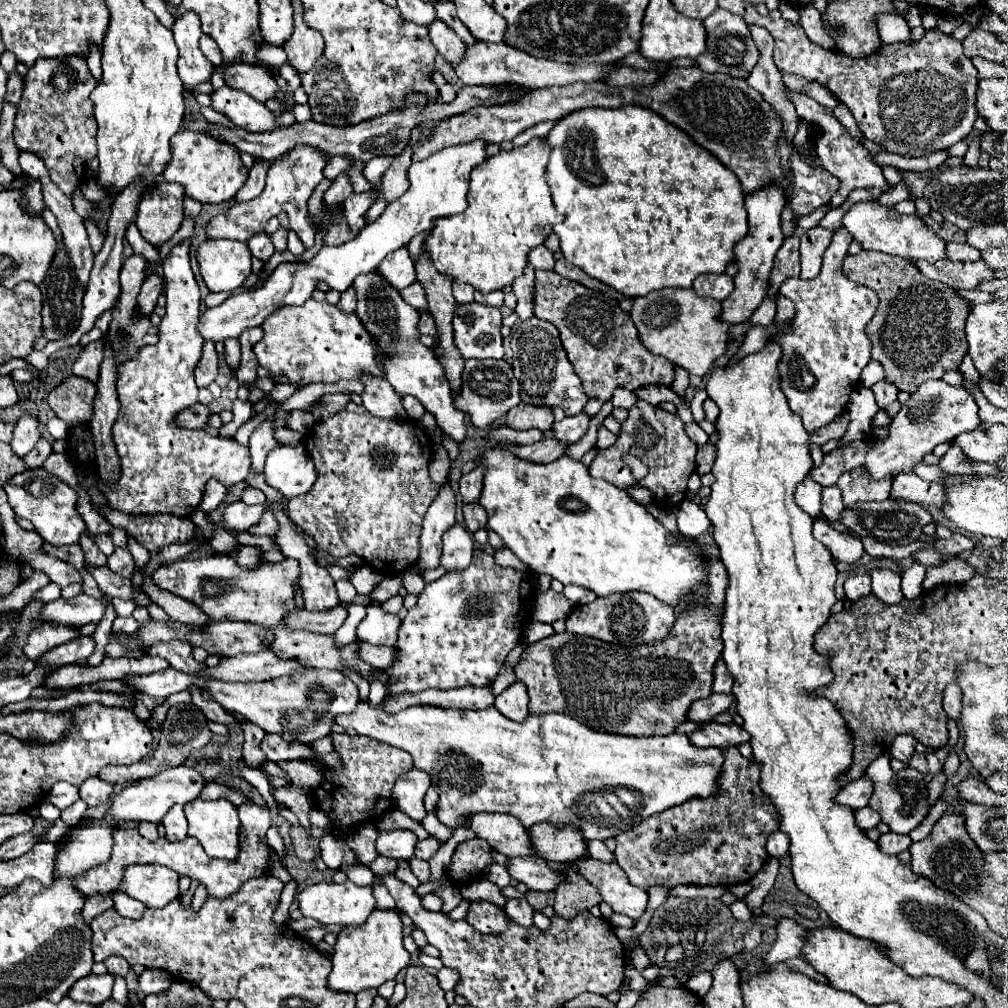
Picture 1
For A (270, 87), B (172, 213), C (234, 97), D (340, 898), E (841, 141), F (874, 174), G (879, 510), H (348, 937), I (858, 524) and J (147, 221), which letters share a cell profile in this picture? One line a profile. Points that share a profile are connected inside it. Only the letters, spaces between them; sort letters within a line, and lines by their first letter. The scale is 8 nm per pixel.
A
B J
C
D
E F
G I
H

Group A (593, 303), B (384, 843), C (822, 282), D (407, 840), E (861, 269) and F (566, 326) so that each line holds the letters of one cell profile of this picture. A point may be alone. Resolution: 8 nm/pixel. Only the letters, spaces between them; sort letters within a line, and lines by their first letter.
A F
B D
C
E

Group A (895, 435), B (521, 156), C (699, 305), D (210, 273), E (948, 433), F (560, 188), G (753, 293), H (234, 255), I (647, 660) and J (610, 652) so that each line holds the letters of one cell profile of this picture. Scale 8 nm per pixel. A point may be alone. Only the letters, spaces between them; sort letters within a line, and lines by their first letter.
A E
B
C
D H
F
G
I J

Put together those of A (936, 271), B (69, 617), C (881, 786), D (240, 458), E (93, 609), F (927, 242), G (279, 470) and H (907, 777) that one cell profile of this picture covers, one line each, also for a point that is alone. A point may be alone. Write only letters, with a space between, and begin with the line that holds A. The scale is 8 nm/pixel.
A
B E
C H
D
F
G

